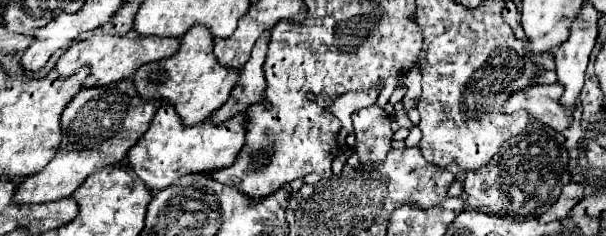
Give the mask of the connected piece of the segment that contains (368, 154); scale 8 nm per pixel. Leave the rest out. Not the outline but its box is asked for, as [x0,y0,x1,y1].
[352,106,392,164]

